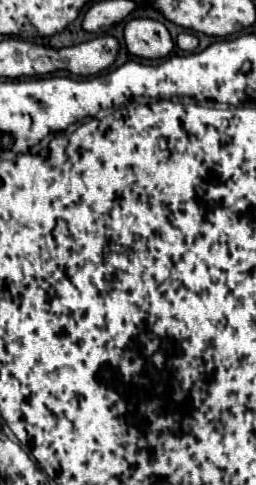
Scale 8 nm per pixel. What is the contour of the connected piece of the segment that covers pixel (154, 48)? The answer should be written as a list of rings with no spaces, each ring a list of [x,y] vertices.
[[[150,18],[130,20],[124,28],[124,38],[128,52],[150,60],[166,58],[174,46],[166,26]]]

